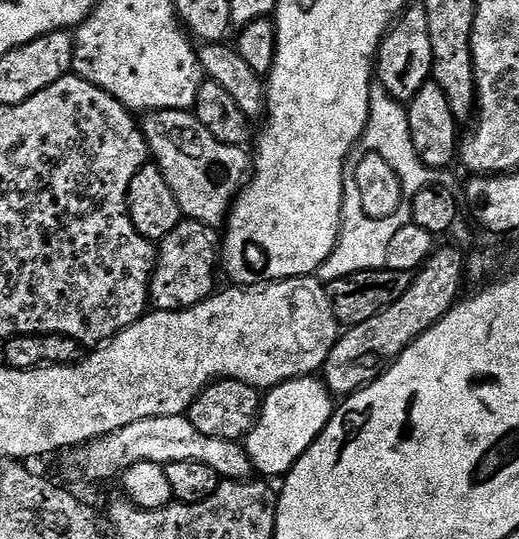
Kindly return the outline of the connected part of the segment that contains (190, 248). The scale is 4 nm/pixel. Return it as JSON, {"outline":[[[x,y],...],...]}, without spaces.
{"outline":[[[183,219],[168,234],[168,238],[160,241],[156,248],[154,273],[150,279],[150,304],[160,312],[179,312],[185,308],[196,306],[204,302],[209,296],[213,296],[219,276],[220,280],[220,232],[217,227],[196,222],[195,220]]]}

